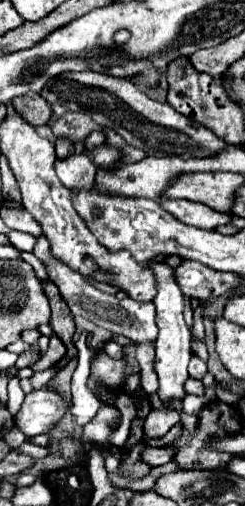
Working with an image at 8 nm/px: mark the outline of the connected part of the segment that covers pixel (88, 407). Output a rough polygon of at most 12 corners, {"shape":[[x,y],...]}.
{"shape":[[87,333],[77,339],[79,365],[73,373],[71,413],[83,425],[99,401],[85,389],[89,375]]}

